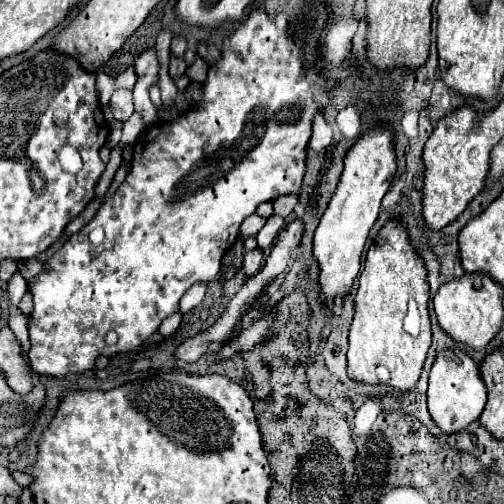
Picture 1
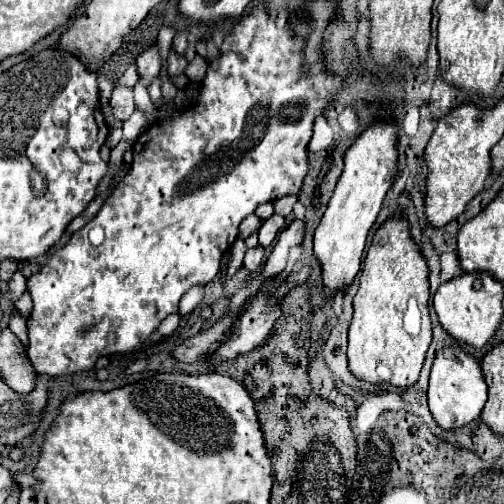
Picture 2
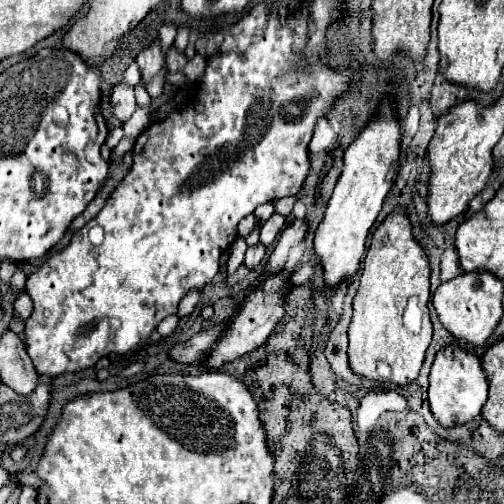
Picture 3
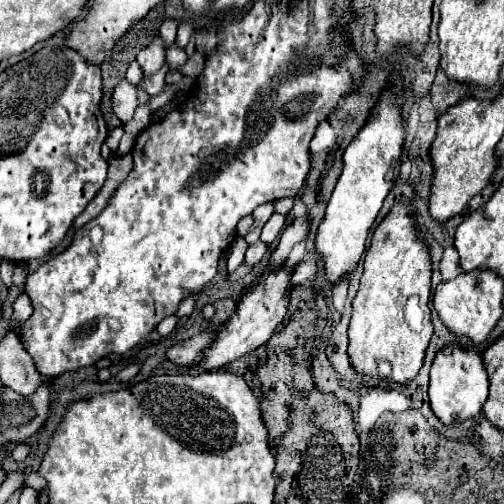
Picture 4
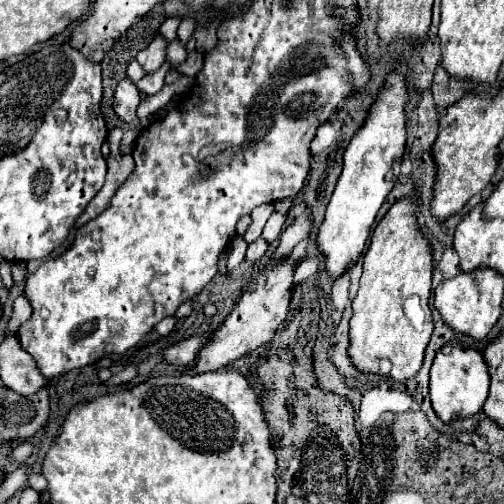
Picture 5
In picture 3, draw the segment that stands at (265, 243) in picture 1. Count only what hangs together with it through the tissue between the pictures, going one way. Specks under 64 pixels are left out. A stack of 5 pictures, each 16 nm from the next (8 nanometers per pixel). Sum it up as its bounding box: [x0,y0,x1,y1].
[260,214,286,246]

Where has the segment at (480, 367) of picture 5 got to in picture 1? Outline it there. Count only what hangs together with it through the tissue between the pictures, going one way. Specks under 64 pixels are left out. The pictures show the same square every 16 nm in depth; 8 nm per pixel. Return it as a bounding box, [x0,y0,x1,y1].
[428,348,486,434]

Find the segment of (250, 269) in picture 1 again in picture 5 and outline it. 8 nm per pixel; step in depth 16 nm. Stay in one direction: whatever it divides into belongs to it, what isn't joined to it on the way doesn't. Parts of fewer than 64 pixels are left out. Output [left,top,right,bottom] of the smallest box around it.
[246,238,268,264]

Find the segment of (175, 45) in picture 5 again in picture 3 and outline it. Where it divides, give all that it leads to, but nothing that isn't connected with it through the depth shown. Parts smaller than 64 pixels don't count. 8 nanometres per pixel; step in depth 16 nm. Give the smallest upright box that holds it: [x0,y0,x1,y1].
[166,46,188,72]

